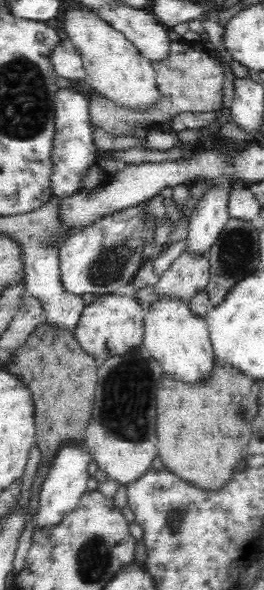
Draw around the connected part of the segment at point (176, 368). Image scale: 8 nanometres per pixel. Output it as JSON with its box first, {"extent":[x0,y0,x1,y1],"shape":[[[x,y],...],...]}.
{"extent":[143,301,216,388],"shape":[[[178,301],[153,302],[153,307],[146,311],[146,329],[143,341],[145,347],[159,362],[166,375],[173,380],[195,388],[205,386],[215,377],[216,355],[210,340],[205,319],[189,314],[189,307]]]}

